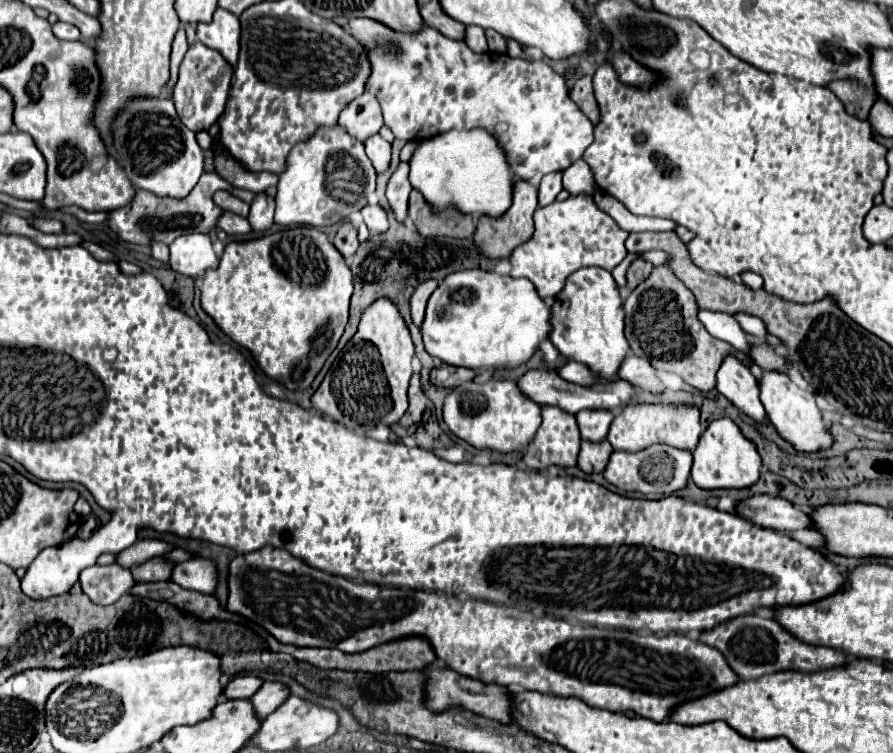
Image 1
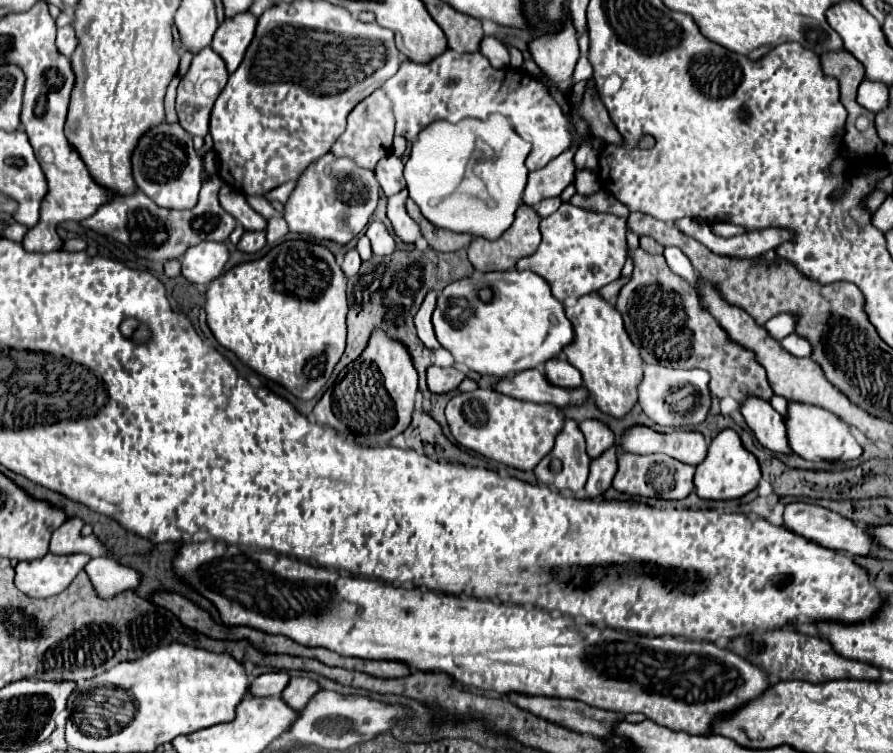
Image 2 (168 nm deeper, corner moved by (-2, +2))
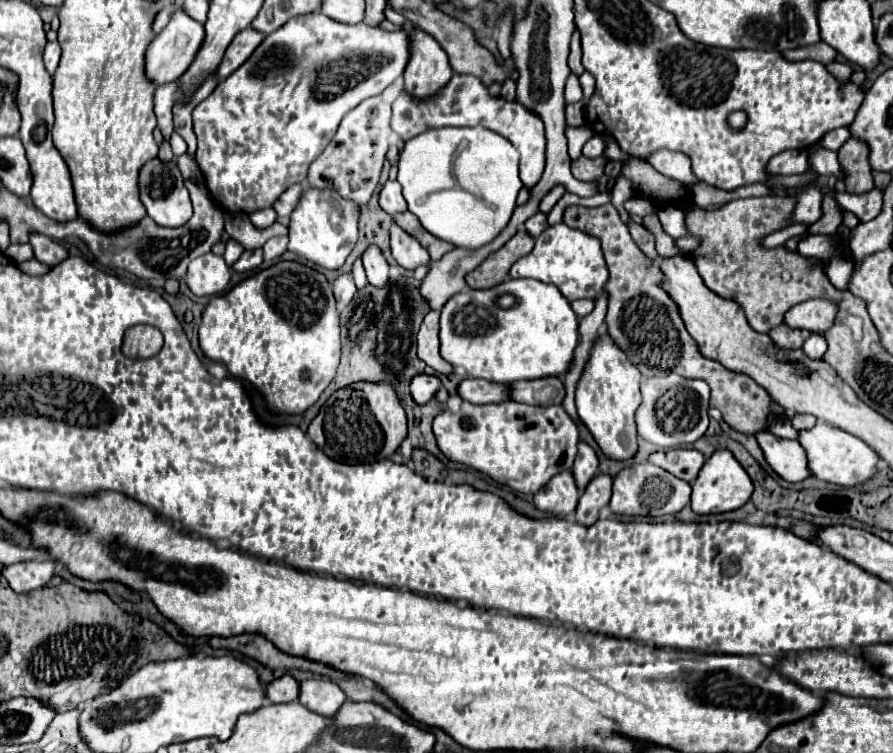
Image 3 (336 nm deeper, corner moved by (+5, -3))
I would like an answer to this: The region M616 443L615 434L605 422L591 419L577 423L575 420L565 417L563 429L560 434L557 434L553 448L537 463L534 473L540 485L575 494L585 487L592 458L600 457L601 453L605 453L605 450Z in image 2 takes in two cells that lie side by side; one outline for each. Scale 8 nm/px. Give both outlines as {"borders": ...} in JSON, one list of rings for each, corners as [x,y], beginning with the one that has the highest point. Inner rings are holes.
{"borders":[[[[565,417],[563,429],[561,429],[560,434],[557,434],[553,448],[537,463],[534,473],[540,485],[575,494],[585,487],[591,460],[586,451],[586,440],[581,429],[579,429],[579,423]]],[[[584,420],[584,422],[579,423],[579,429],[584,434],[586,451],[591,459],[600,457],[601,453],[605,453],[605,450],[617,443],[611,428],[601,420]]]]}

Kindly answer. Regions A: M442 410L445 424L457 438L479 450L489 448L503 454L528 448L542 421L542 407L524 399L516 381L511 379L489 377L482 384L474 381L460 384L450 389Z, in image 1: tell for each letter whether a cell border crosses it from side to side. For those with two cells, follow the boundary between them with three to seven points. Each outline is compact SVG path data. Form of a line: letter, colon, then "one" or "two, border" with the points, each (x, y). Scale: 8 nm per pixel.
A: one

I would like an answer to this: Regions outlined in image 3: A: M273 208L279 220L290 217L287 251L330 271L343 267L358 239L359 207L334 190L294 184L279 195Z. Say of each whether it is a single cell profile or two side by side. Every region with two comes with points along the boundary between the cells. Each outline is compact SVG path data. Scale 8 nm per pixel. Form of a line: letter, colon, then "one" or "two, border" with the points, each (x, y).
A: two, border (305, 185), (301, 197), (290, 216)

